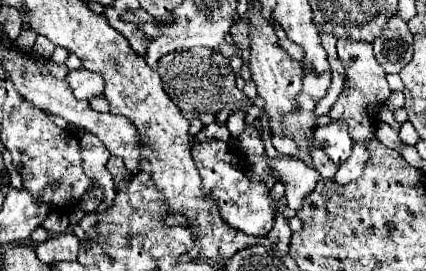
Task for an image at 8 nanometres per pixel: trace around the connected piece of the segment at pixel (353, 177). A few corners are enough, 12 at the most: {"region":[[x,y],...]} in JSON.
{"region":[[354,144],[352,156],[342,164],[334,182],[344,186],[362,176],[368,152]]}

